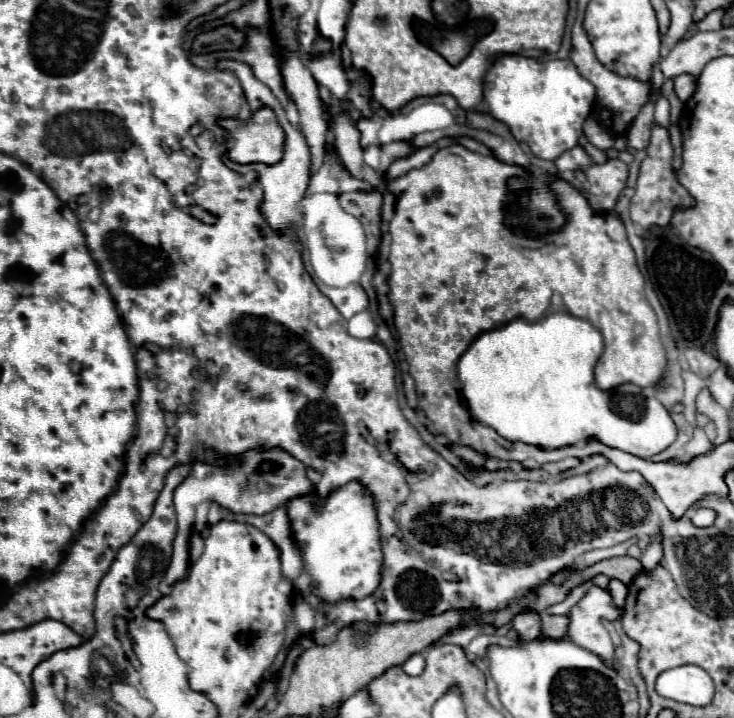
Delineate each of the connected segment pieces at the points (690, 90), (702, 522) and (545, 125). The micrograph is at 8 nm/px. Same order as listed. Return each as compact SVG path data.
M678 75L674 78L677 95L692 95L696 89L696 79L692 75Z
M696 509L694 517L692 517L692 523L696 527L708 527L708 525L714 523L714 517L716 517L716 513L712 509Z
M504 55L490 67L490 71L484 77L484 99L488 101L490 115L506 123L512 129L512 135L516 137L516 141L526 141L536 157L554 161L564 151L578 145L578 137L582 135L584 121L588 119L588 115L596 105L596 89L576 71L570 59L540 63L540 60L535 58Z

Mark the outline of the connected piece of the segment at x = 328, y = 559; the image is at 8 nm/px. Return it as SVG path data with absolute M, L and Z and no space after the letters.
M350 481L326 497L314 493L294 497L286 503L290 517L292 541L302 553L304 573L308 575L310 589L328 605L346 599L370 597L382 581L382 545L380 521L374 497L360 481Z

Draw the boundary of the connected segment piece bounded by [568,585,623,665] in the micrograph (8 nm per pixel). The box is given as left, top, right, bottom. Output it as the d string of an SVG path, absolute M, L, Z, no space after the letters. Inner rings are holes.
M592 585L588 593L570 609L568 637L604 659L604 663L614 665L614 645L608 631L602 625L602 619L619 620L623 610L612 603L608 589Z

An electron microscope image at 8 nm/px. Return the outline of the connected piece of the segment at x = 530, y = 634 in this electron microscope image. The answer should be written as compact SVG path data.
M520 613L520 615L516 615L512 619L512 627L526 641L534 641L534 639L540 637L540 617L536 613Z

